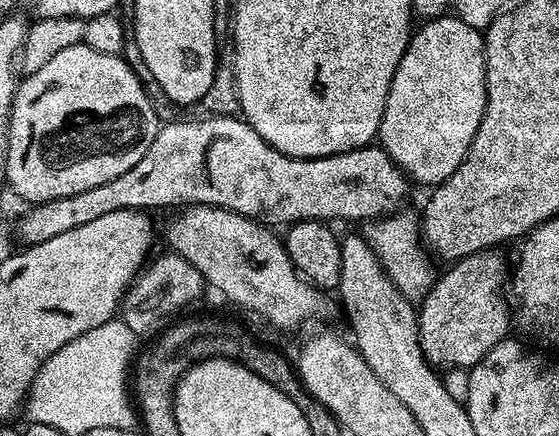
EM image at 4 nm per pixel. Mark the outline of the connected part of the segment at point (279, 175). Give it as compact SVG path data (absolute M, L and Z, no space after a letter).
M204 116L208 118L200 118L197 122L176 122L177 120L168 120L161 125L154 136L154 144L150 144L150 148L146 148L146 156L142 156L142 160L138 160L138 164L134 164L134 168L130 168L130 172L122 172L122 176L114 176L114 180L110 180L106 184L98 184L98 188L86 188L86 192L78 192L74 196L62 196L58 200L50 200L49 202L37 202L31 207L32 214L28 214L20 223L17 224L16 230L20 233L20 238L24 241L25 247L37 246L42 244L42 240L51 240L53 236L62 236L62 232L70 232L70 228L78 228L82 224L90 224L90 220L98 220L98 216L106 216L106 212L118 212L119 210L143 210L145 212L153 212L159 206L176 206L172 208L183 208L186 206L217 206L223 210L233 210L236 214L241 214L247 218L253 218L256 222L262 222L269 228L284 228L294 222L310 222L313 220L332 220L328 218L337 218L340 222L364 222L369 220L379 220L386 218L390 214L399 214L405 209L404 201L408 198L409 179L403 170L394 164L394 160L379 145L369 144L351 150L350 152L342 152L334 156L326 156L325 158L291 158L282 152L278 152L270 144L266 144L266 140L262 140L262 136L258 136L258 132L254 132L254 128L250 128L250 124L244 121L243 117L228 118L232 116Z

